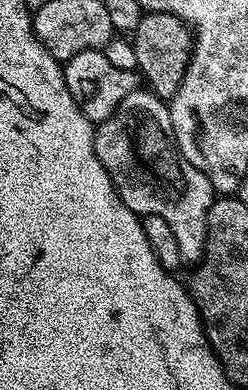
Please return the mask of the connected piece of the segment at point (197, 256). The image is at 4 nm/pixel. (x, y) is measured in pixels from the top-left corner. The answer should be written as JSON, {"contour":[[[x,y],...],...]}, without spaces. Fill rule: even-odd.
{"contour":[[[150,90],[130,92],[117,106],[117,110],[109,114],[109,118],[98,121],[95,129],[95,153],[129,210],[136,212],[140,218],[149,214],[165,218],[177,238],[184,265],[198,264],[207,245],[207,215],[213,203],[213,189],[205,174],[201,174],[201,170],[197,170],[197,166],[190,164],[181,154],[177,138],[173,134],[170,107]]]}

